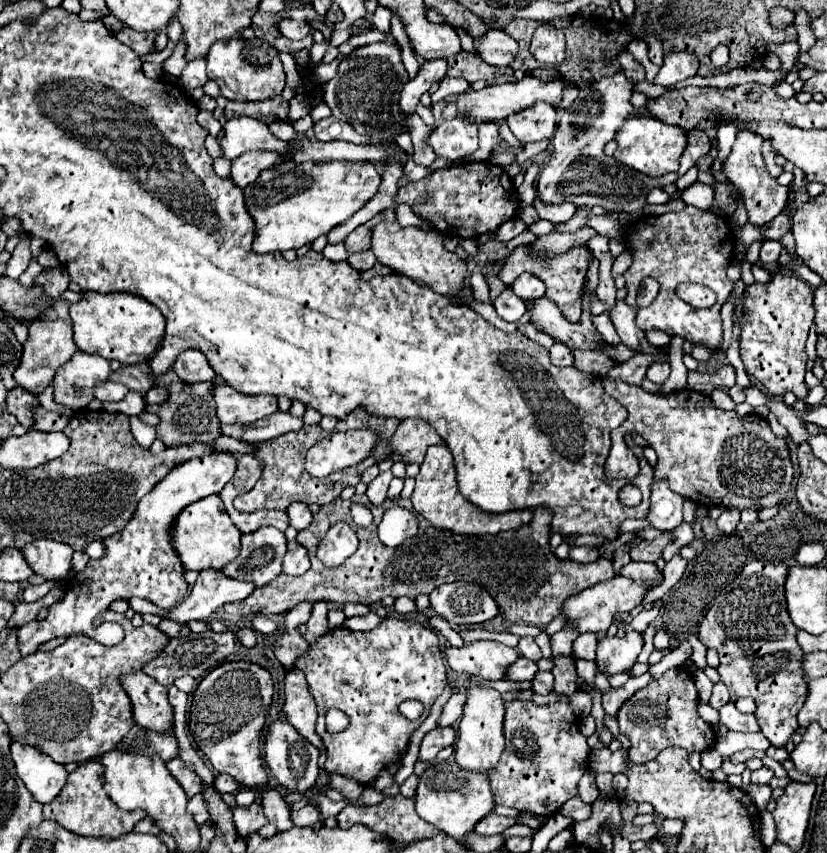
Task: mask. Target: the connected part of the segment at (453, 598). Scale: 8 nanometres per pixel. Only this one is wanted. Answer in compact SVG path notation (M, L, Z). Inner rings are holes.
M444 583L430 593L430 607L450 625L484 623L498 615L494 599L474 583Z

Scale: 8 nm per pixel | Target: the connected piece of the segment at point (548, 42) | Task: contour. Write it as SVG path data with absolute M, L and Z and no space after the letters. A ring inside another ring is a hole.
M551 24L540 25L533 34L530 51L536 61L558 65L564 61L564 33Z

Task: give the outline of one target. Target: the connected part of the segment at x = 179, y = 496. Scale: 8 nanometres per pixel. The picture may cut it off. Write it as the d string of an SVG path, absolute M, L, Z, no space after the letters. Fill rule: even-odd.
M210 453L206 457L196 457L180 467L172 469L152 491L140 501L134 519L116 535L104 539L106 555L102 559L90 559L84 571L76 573L70 579L68 591L64 599L48 607L48 615L44 621L30 621L18 629L18 649L22 657L34 653L40 643L54 639L54 637L68 637L72 633L86 633L92 639L98 639L104 645L114 645L122 637L110 633L110 629L98 629L92 625L94 617L104 613L108 605L116 599L130 599L140 597L152 601L156 607L170 611L178 605L188 591L188 583L182 579L184 567L172 551L168 539L168 527L172 525L174 517L186 505L200 501L212 493L220 493L224 485L236 473L236 455L234 453ZM108 633L112 637L102 637Z

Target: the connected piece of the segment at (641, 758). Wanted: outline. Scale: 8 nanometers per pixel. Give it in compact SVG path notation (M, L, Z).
M684 665L668 669L658 681L648 683L648 687L640 689L618 713L620 733L630 739L630 761L636 765L644 765L666 747L678 745L686 751L708 751L716 743L716 733L710 723L702 721L698 715L698 689L692 675Z

